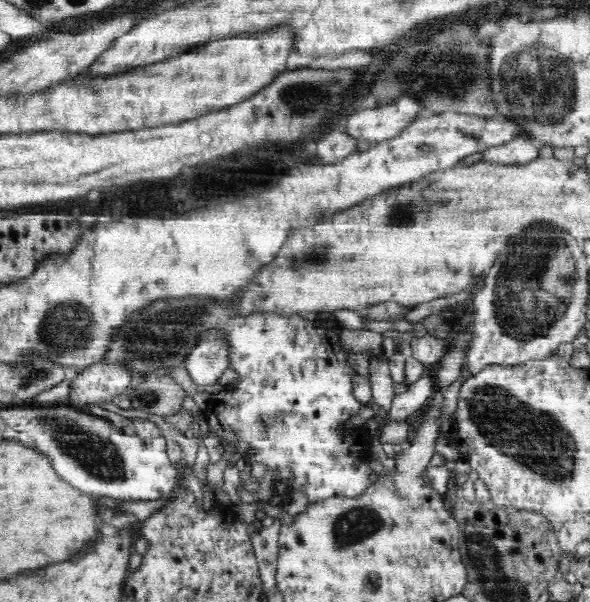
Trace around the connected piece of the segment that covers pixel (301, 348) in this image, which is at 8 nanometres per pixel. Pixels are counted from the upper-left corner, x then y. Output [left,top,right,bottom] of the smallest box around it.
[202,312,381,504]

